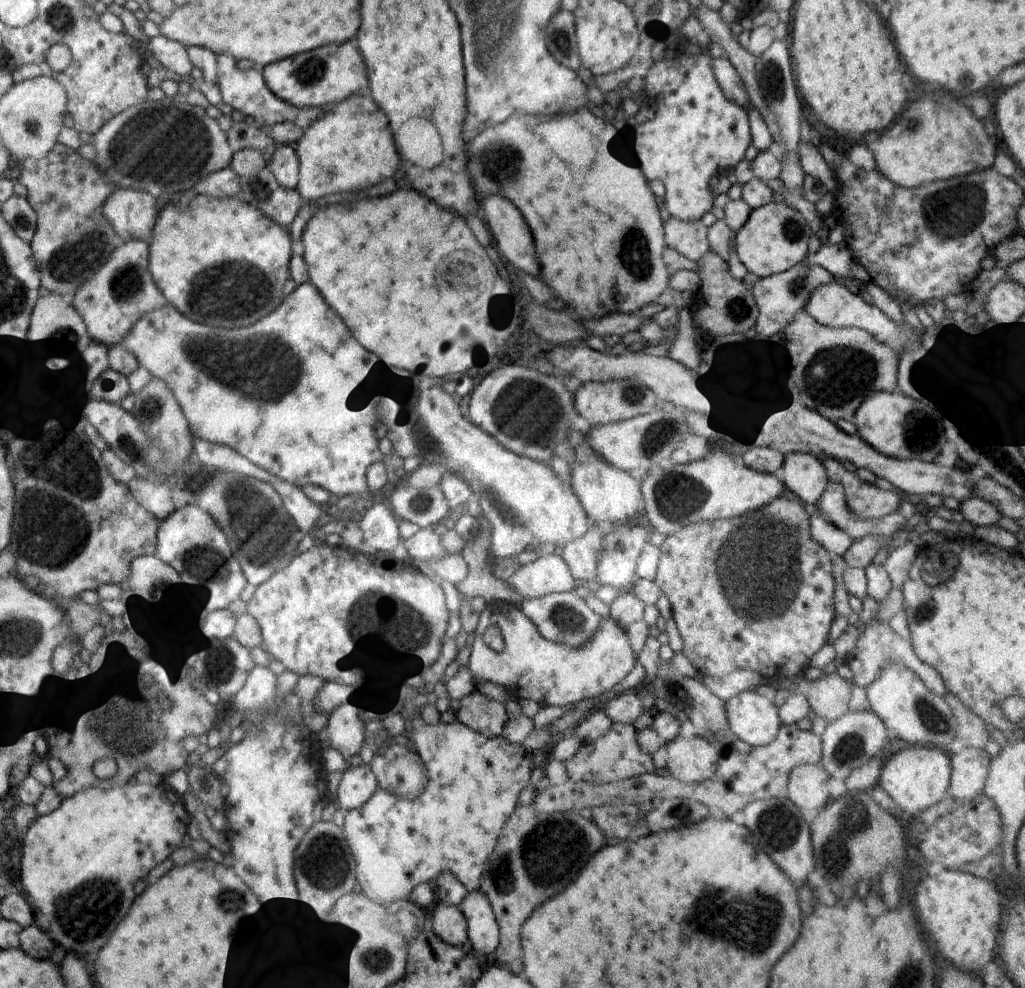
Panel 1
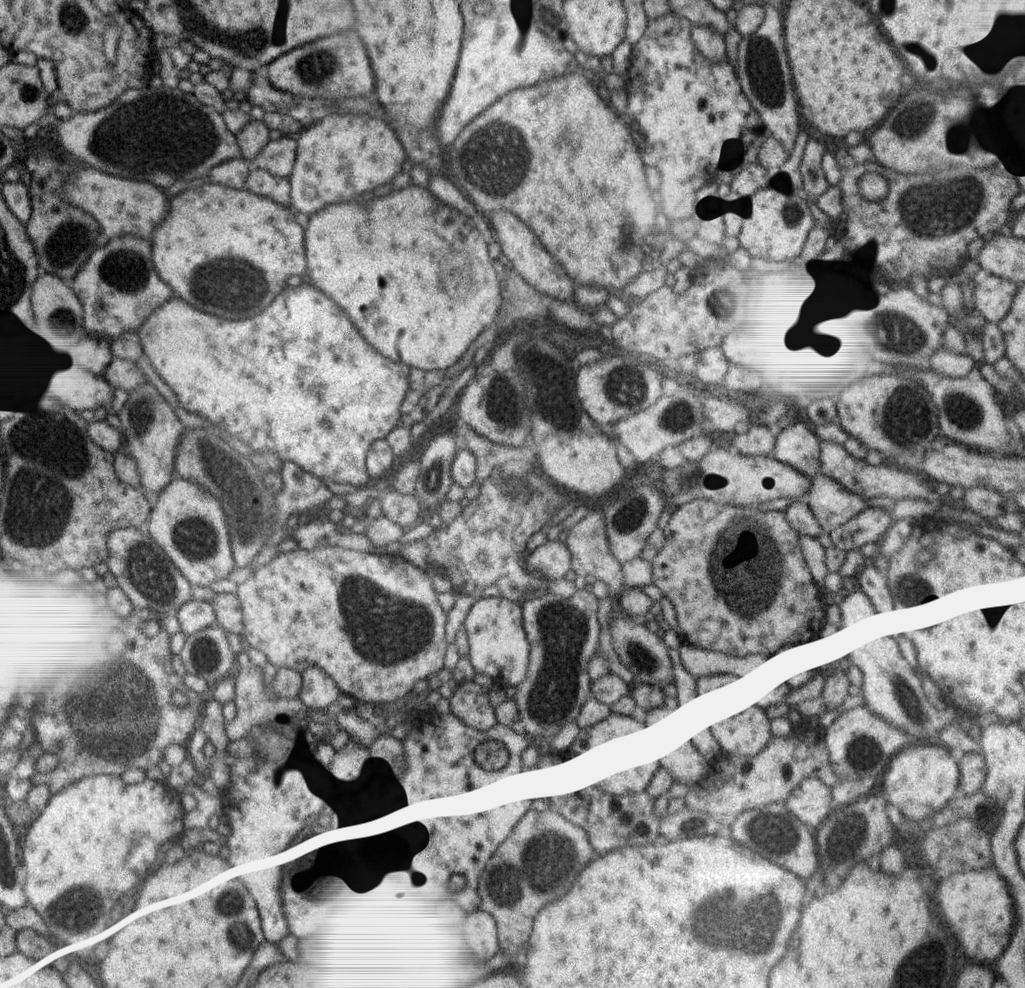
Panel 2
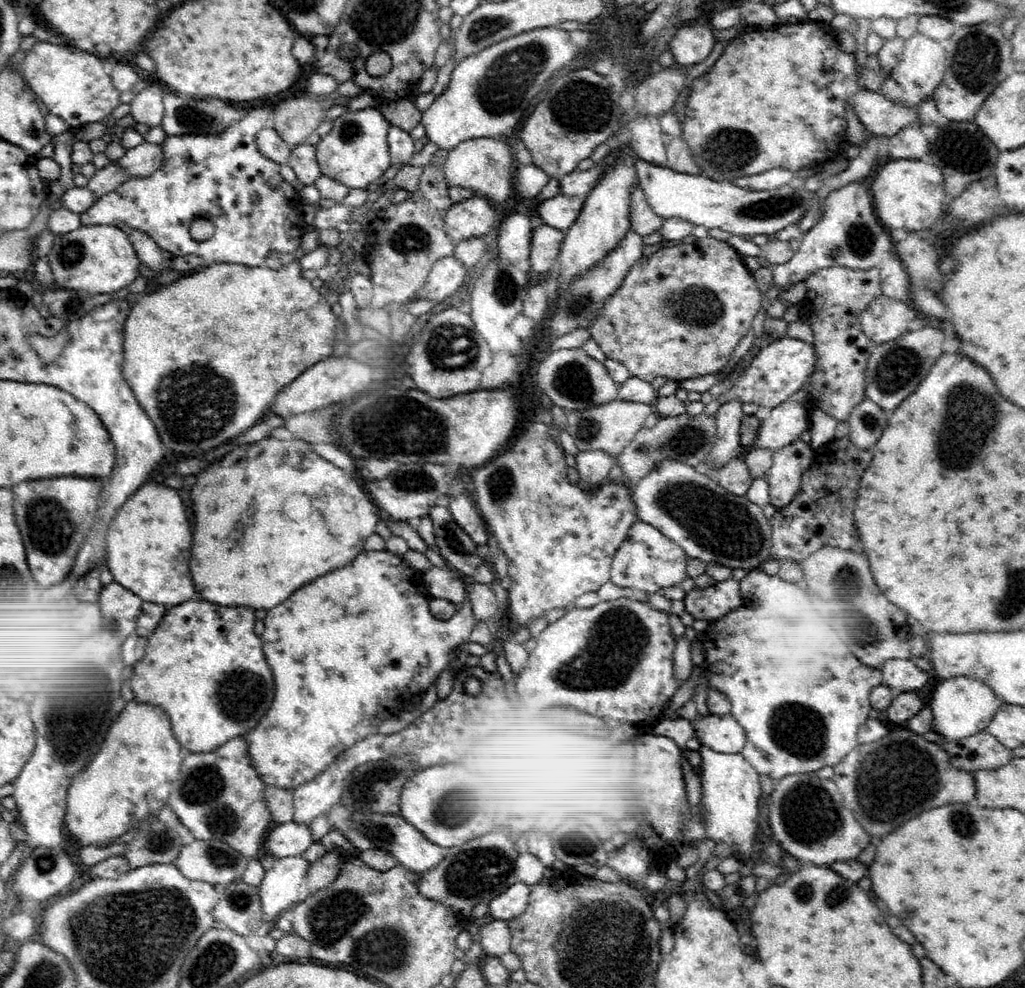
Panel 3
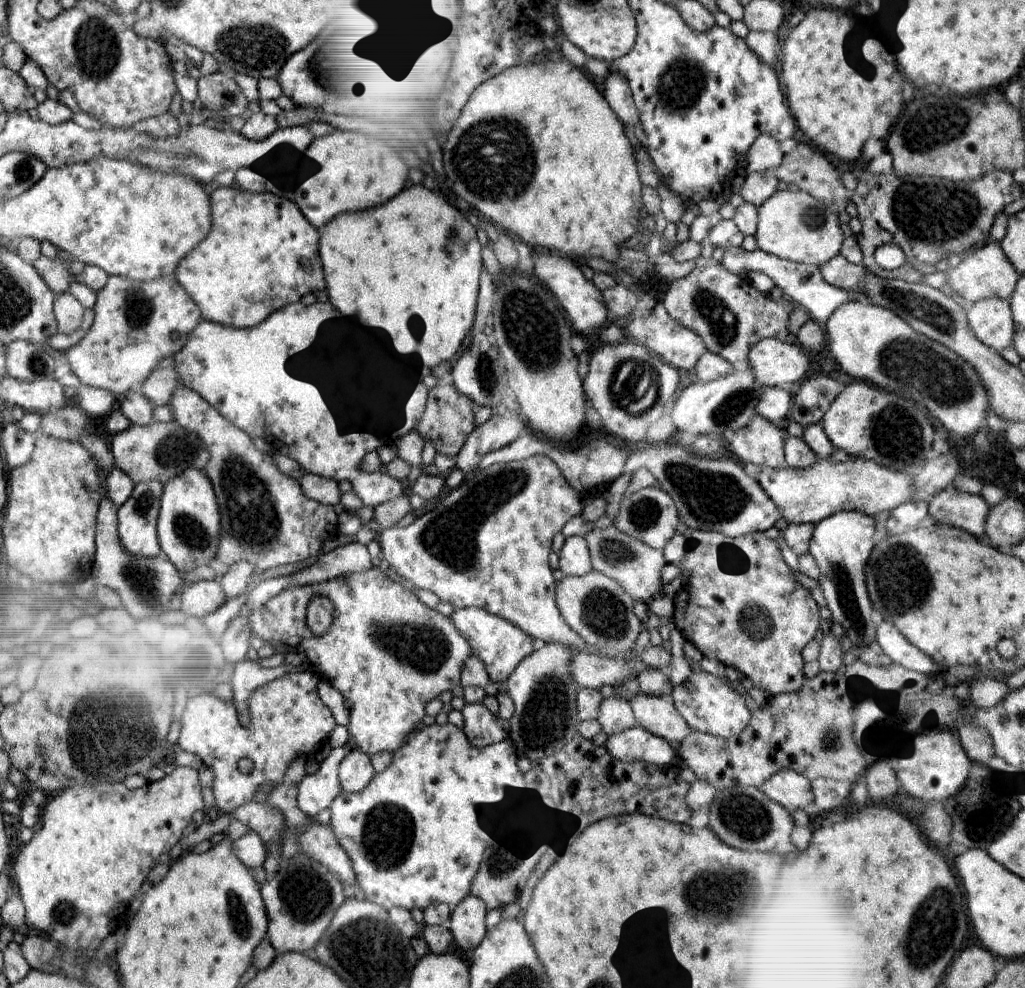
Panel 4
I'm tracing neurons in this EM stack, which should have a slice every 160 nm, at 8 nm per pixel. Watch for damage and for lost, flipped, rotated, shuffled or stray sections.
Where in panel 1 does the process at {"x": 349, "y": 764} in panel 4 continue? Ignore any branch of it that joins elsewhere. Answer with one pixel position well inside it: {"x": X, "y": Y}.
{"x": 358, "y": 785}

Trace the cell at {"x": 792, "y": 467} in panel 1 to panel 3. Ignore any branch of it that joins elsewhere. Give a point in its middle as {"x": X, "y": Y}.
{"x": 561, "y": 211}

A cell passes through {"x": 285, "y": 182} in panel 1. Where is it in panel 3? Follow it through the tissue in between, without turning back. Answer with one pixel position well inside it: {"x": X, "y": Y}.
{"x": 81, "y": 698}

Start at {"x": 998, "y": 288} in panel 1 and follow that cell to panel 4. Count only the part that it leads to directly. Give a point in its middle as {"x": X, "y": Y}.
{"x": 992, "y": 321}

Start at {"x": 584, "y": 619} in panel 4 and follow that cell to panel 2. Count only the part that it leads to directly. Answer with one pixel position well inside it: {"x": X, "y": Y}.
{"x": 639, "y": 649}

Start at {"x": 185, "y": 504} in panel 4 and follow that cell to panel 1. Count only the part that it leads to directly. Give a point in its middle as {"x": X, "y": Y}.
{"x": 191, "y": 542}

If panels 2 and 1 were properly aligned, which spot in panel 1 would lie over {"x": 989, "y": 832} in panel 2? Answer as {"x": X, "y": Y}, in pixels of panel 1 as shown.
{"x": 986, "y": 825}

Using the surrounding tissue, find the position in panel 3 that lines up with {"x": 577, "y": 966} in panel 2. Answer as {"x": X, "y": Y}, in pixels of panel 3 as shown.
{"x": 963, "y": 587}

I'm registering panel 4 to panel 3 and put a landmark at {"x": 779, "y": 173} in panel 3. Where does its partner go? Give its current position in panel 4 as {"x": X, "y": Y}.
{"x": 903, "y": 642}

